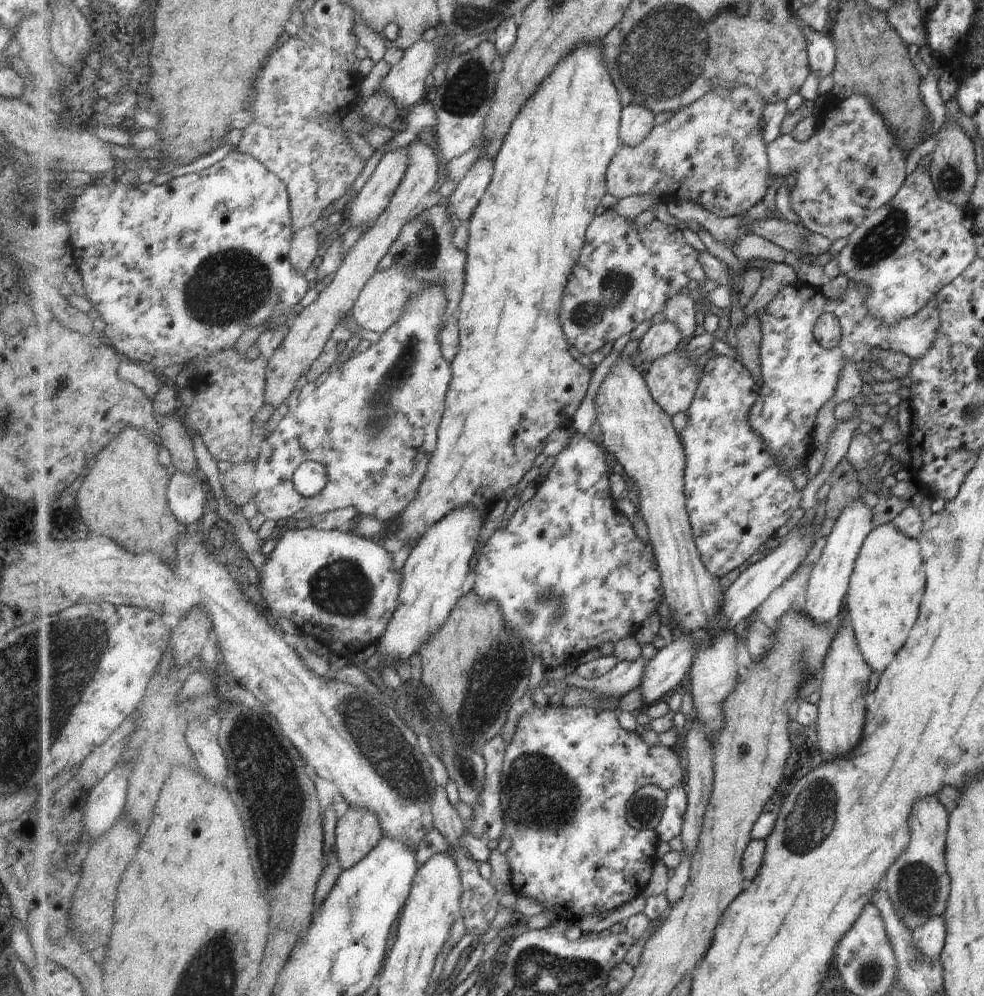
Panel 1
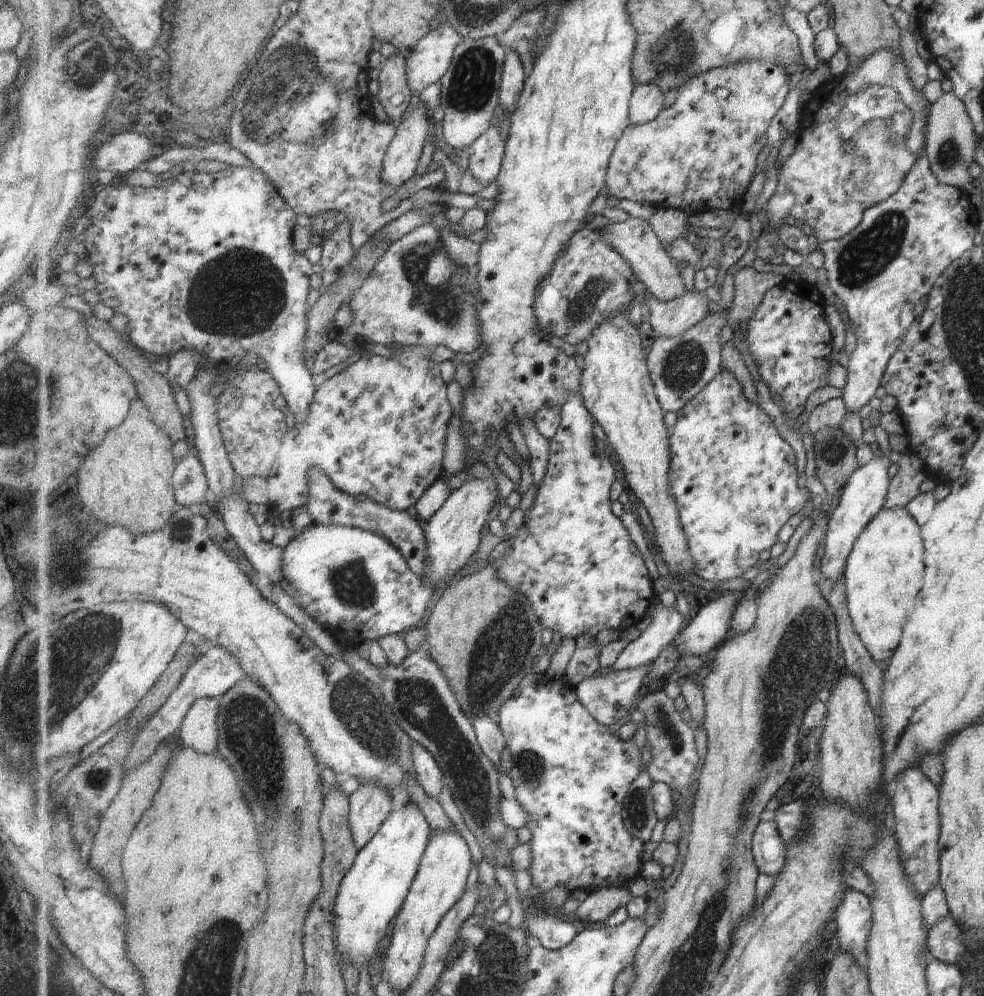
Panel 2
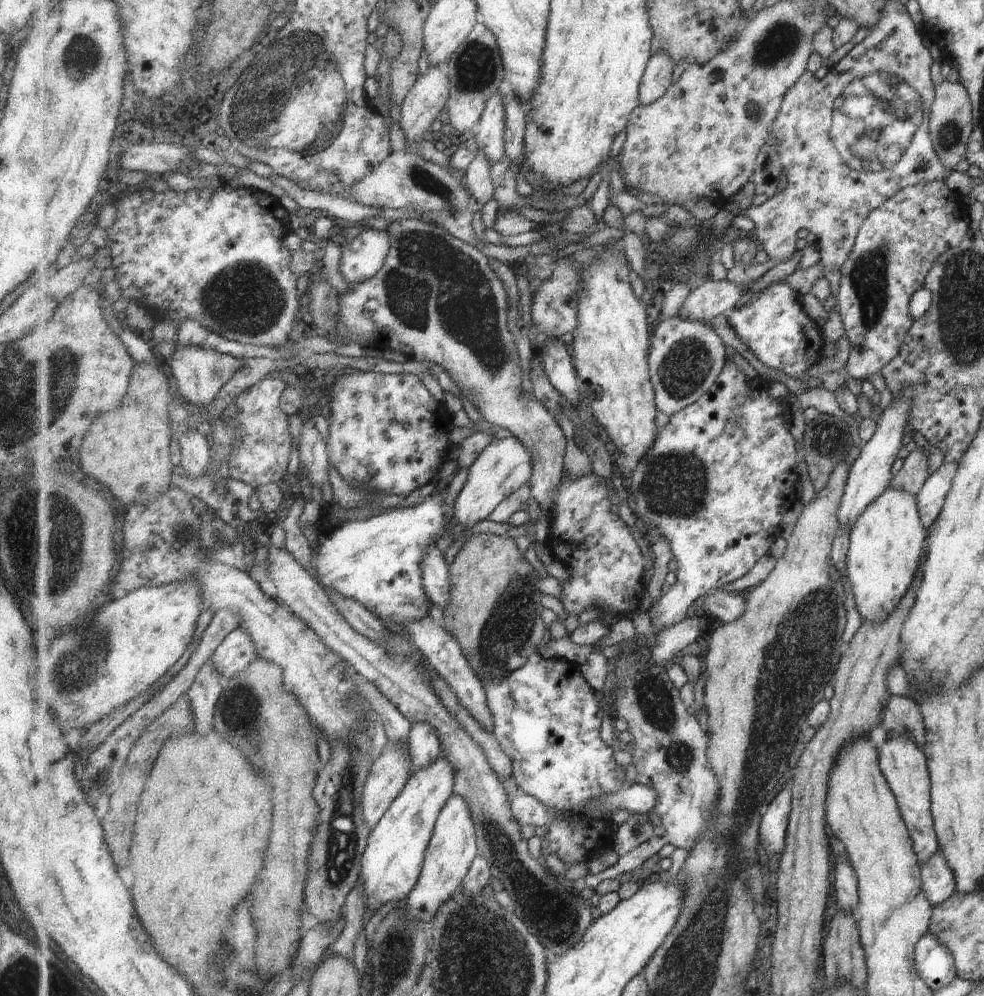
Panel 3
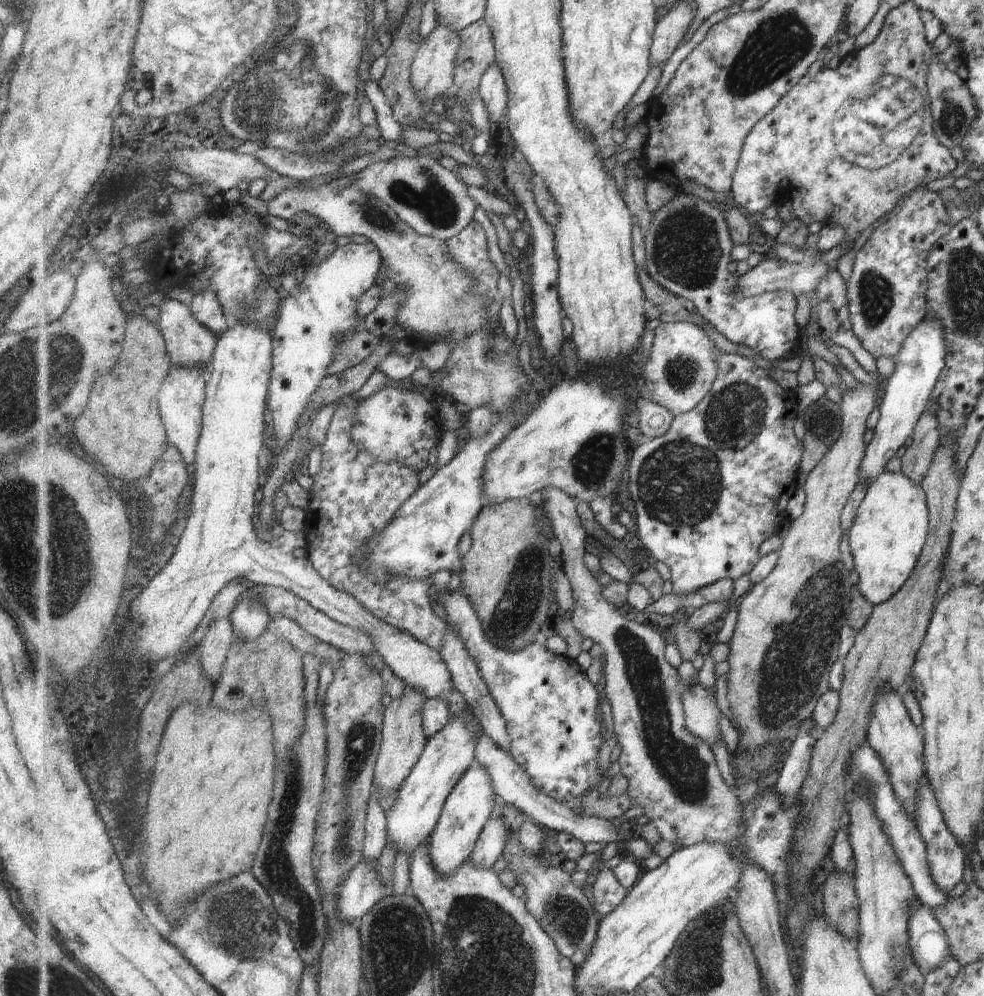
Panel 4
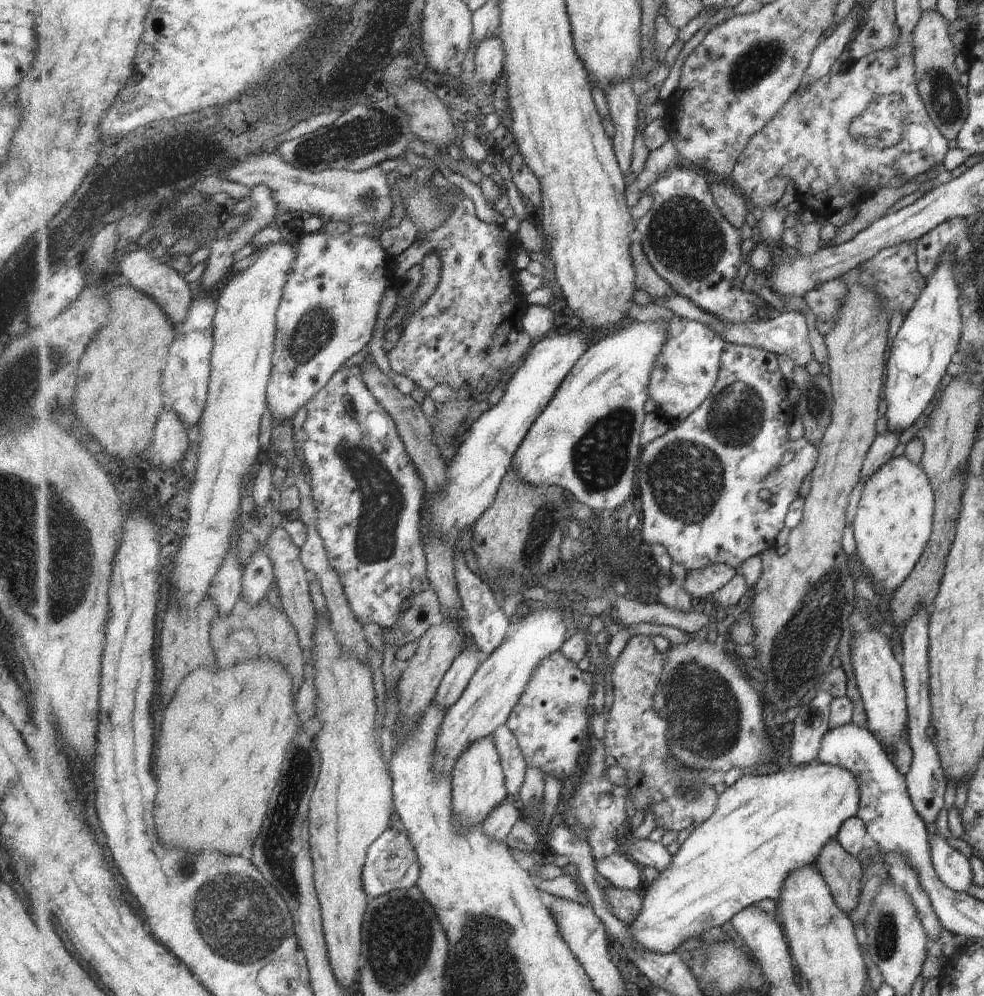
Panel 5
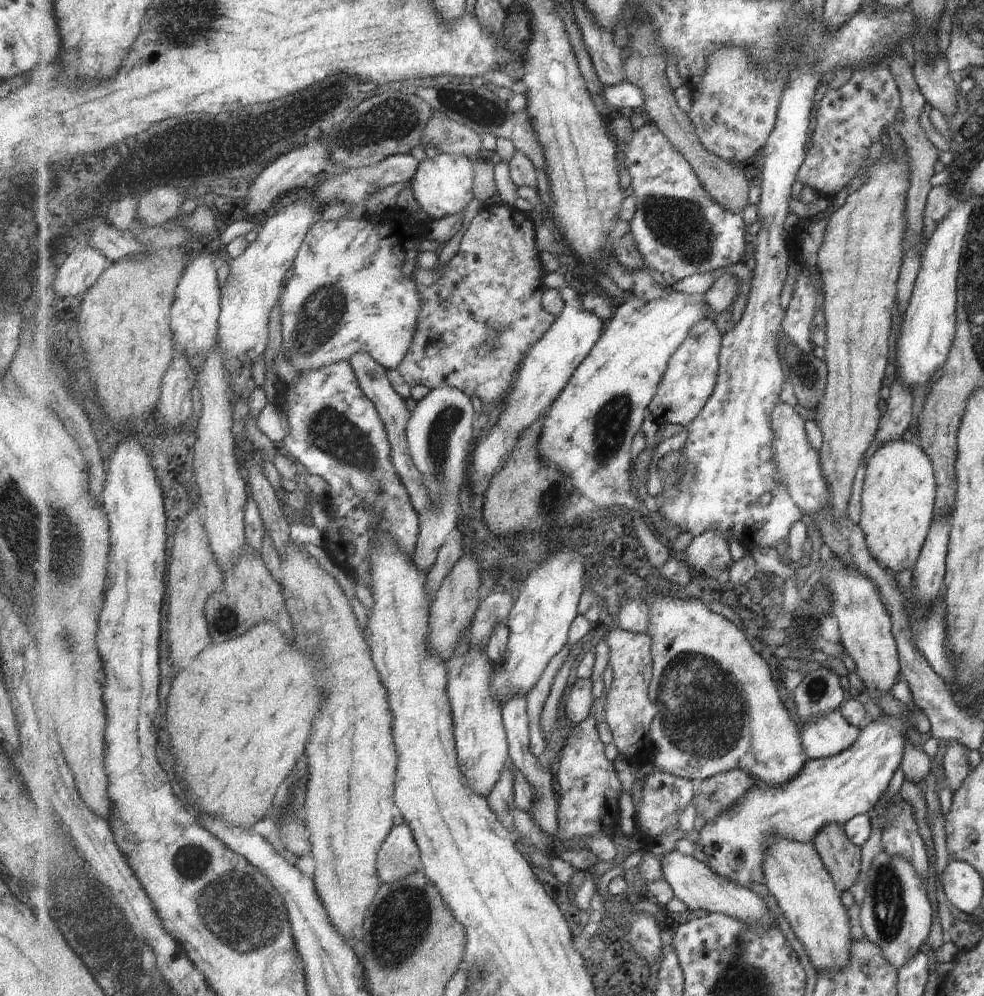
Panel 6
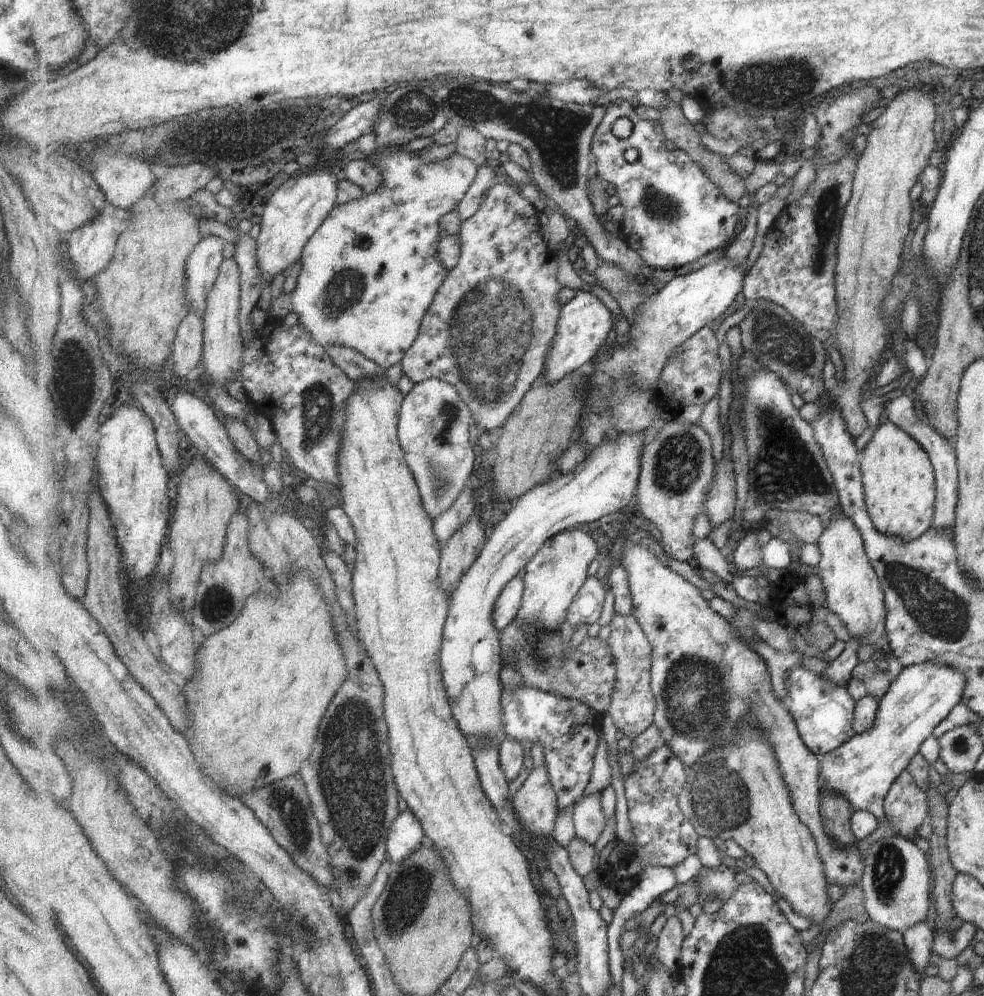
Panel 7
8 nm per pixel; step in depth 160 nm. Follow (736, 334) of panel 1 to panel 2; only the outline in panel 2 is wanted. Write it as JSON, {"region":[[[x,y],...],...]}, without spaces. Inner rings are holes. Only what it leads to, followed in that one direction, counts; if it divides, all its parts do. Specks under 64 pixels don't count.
{"region":[[[746,267],[737,272],[734,276],[734,303],[730,308],[730,315],[728,316],[728,324],[733,328],[733,331],[743,328],[745,330],[743,333],[746,336],[750,320],[753,320],[756,312],[760,309],[767,292],[777,285],[787,284],[787,281],[788,279],[781,275],[772,276],[764,272],[757,272],[753,267]]]}

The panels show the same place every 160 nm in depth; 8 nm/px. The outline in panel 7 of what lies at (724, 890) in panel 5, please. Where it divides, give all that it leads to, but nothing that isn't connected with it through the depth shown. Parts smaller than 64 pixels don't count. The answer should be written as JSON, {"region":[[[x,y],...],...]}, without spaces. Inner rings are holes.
{"region":[[[921,662],[901,668],[878,700],[873,722],[865,732],[855,734],[848,742],[821,757],[822,790],[841,794],[852,804],[852,811],[867,810],[883,823],[883,803],[895,778],[918,753],[919,745],[931,730],[961,702],[967,678],[937,662]]]}

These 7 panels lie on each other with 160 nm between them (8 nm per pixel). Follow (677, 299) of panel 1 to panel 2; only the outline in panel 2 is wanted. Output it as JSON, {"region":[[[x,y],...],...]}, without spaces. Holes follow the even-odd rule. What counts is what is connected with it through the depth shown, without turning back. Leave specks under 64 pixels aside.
{"region":[[[628,217],[622,223],[603,224],[599,230],[610,243],[630,262],[639,281],[645,284],[648,292],[662,303],[670,303],[687,293],[683,276],[675,266],[675,261],[665,252],[662,242],[653,230],[651,223],[641,217]]]}

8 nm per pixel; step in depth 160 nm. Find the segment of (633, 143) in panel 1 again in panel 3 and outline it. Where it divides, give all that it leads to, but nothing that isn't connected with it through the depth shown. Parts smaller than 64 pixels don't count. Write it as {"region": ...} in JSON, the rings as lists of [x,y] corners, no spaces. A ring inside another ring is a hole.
{"region":[[[667,52],[657,53],[650,58],[640,86],[640,105],[652,105],[669,90],[674,64]]]}

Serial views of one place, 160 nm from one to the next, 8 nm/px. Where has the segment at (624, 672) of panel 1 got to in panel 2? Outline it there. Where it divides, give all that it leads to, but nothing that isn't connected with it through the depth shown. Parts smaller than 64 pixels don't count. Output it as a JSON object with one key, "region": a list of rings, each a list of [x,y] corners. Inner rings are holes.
{"region":[[[658,602],[650,619],[651,624],[642,631],[641,636],[624,648],[615,664],[611,666],[612,671],[647,667],[661,656],[661,652],[665,652],[671,646],[683,630],[684,616],[675,606],[667,608]]]}

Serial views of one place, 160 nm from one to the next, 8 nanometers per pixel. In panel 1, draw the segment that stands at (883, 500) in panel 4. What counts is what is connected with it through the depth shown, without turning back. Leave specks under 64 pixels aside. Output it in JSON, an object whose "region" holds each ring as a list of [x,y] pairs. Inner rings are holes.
{"region":[[[891,523],[872,528],[864,538],[848,580],[842,609],[852,623],[864,661],[875,672],[887,668],[917,618],[917,606],[925,584],[923,572],[918,542],[896,531]]]}

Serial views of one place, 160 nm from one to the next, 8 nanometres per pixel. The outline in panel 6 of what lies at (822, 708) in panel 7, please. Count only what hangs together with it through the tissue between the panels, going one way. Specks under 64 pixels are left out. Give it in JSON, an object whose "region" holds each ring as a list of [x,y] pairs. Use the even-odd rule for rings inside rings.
{"region":[[[838,708],[803,723],[800,733],[808,759],[829,758],[845,751],[860,733],[860,728],[847,722]]]}

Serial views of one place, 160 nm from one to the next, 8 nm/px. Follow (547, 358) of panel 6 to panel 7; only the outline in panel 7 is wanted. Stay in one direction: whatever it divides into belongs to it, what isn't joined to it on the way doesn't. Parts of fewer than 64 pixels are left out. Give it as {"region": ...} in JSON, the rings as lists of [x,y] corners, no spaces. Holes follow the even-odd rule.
{"region":[[[577,291],[577,296],[564,305],[561,322],[557,326],[557,338],[553,350],[549,350],[548,364],[544,370],[547,382],[560,382],[565,376],[589,367],[611,343],[614,324],[611,310],[597,296],[590,291]]]}

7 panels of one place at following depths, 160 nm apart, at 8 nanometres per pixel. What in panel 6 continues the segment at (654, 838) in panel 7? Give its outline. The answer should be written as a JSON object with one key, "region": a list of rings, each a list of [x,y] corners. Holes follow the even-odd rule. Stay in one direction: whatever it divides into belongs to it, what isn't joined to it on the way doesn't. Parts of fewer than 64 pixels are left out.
{"region":[[[660,771],[647,778],[642,788],[641,804],[638,806],[637,811],[638,825],[643,834],[659,838],[663,834],[669,834],[669,832],[677,830],[679,828],[679,818],[681,818],[683,810],[687,808],[687,804],[691,802],[691,798],[695,794],[692,781],[679,778],[674,774]]]}

